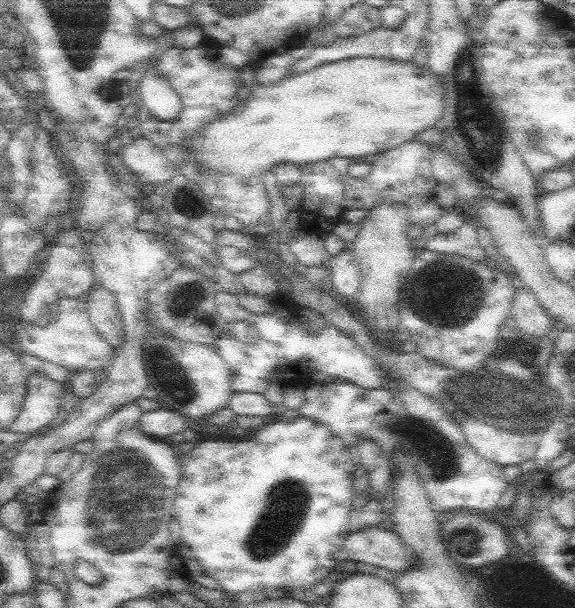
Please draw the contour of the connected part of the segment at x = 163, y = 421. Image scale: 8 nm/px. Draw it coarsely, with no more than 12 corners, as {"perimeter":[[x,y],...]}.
{"perimeter":[[160,409],[142,414],[142,433],[163,440],[188,428],[188,418]]}

